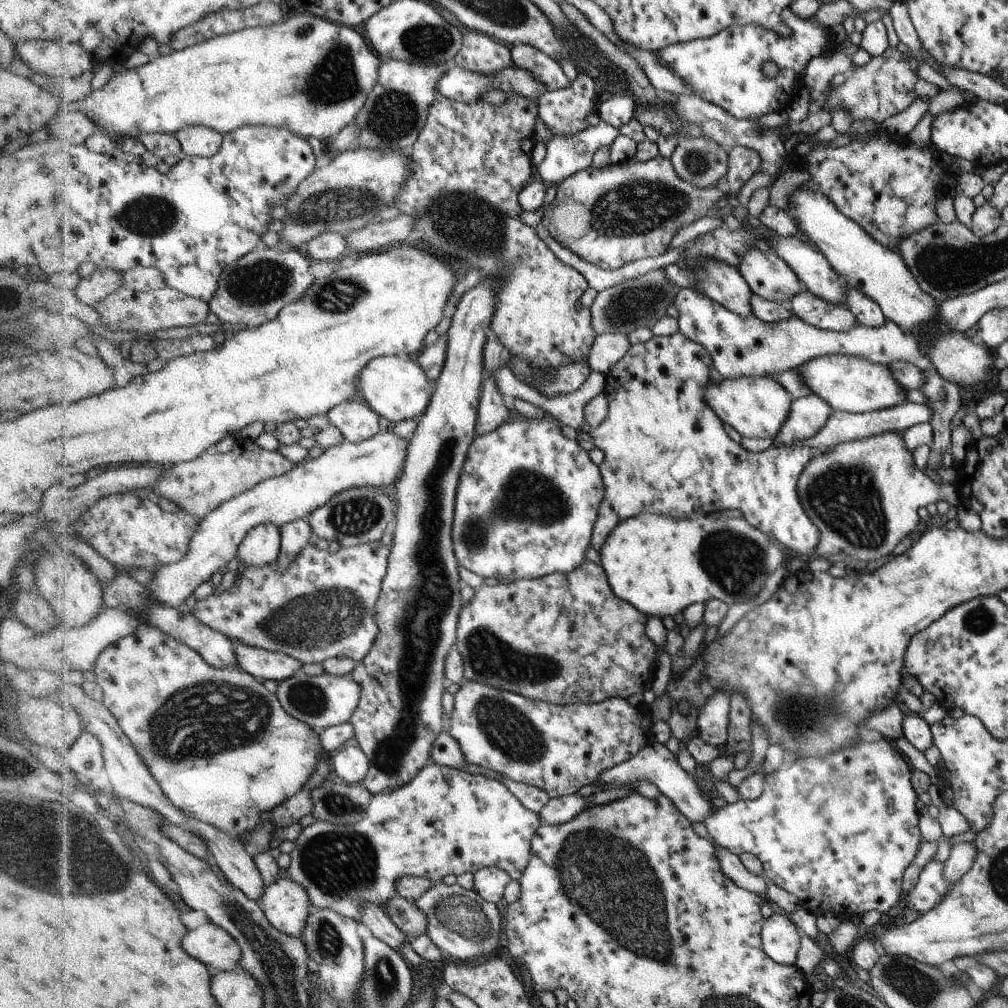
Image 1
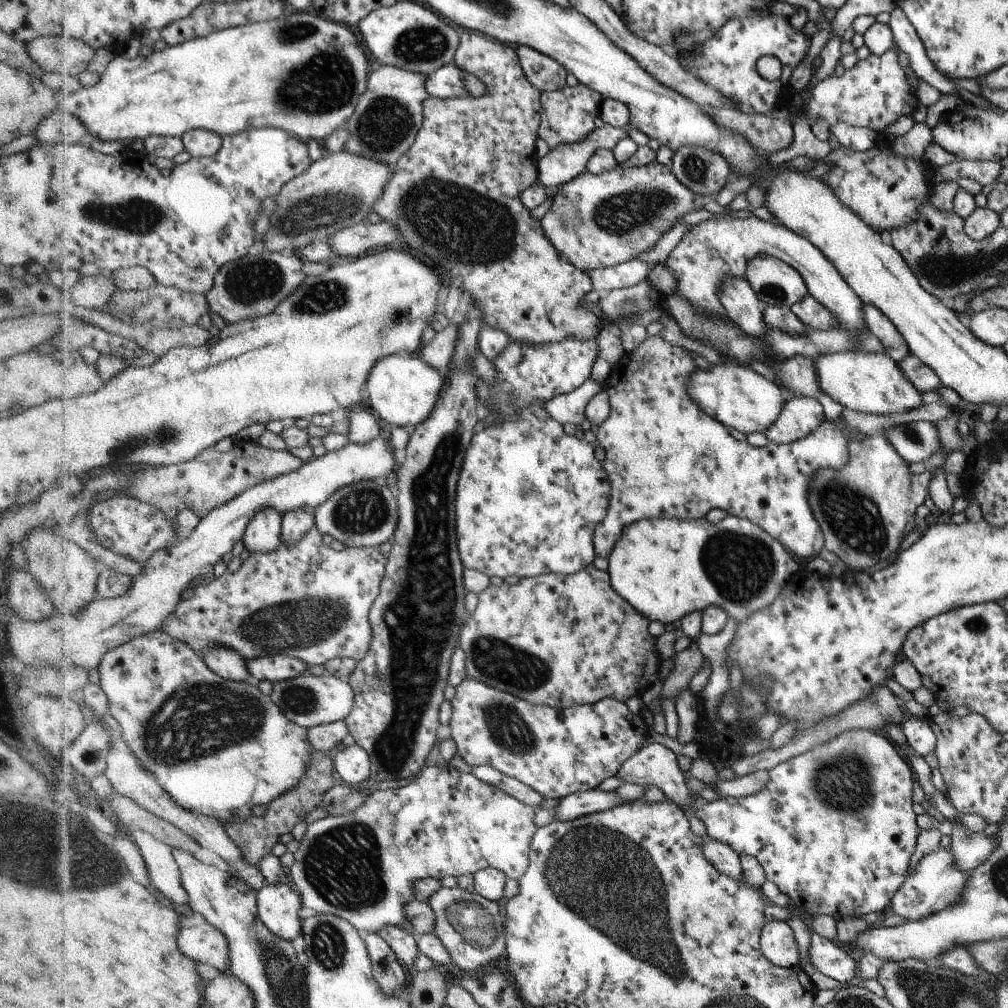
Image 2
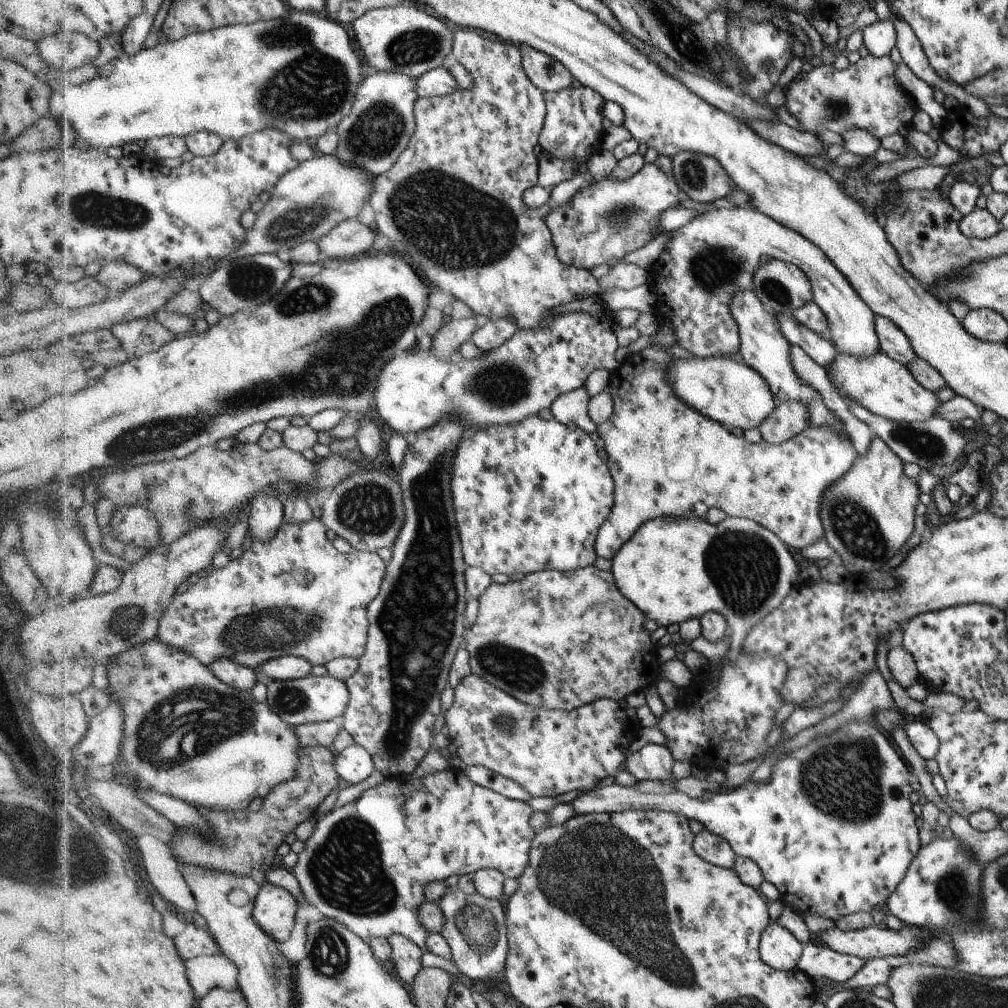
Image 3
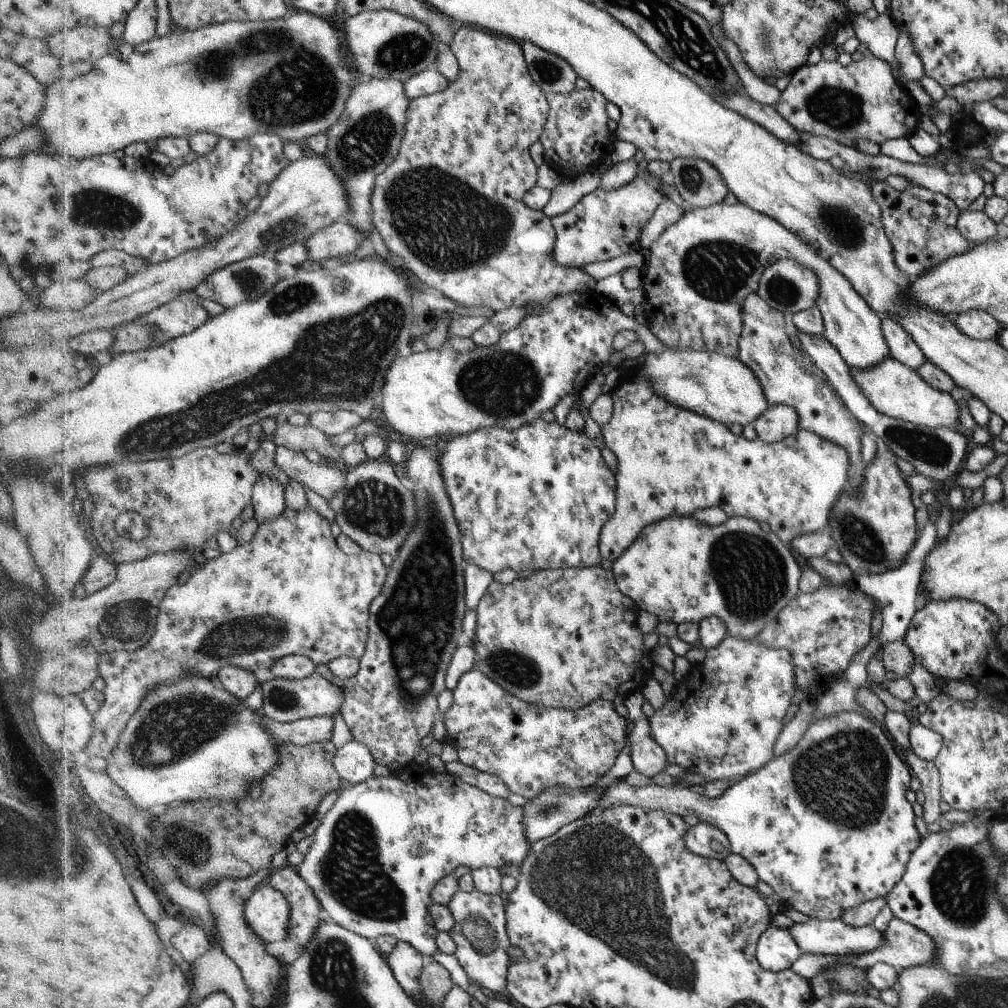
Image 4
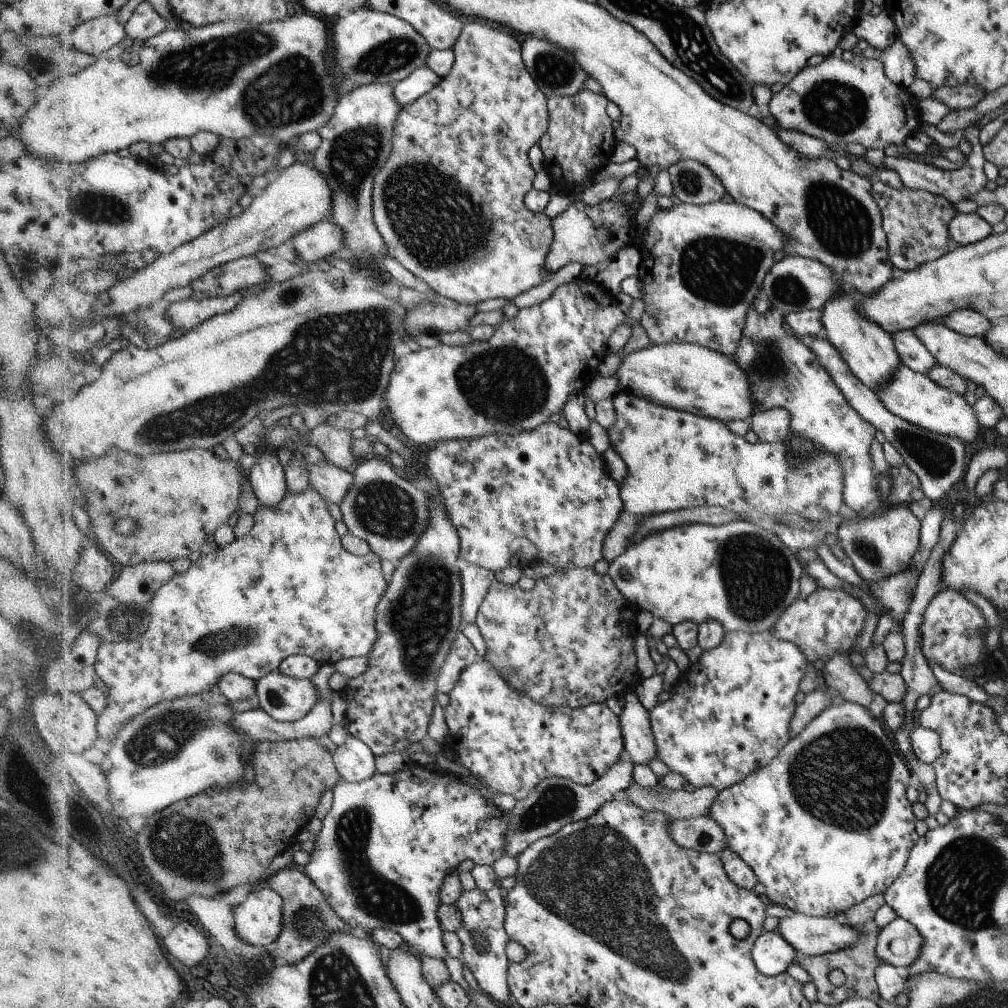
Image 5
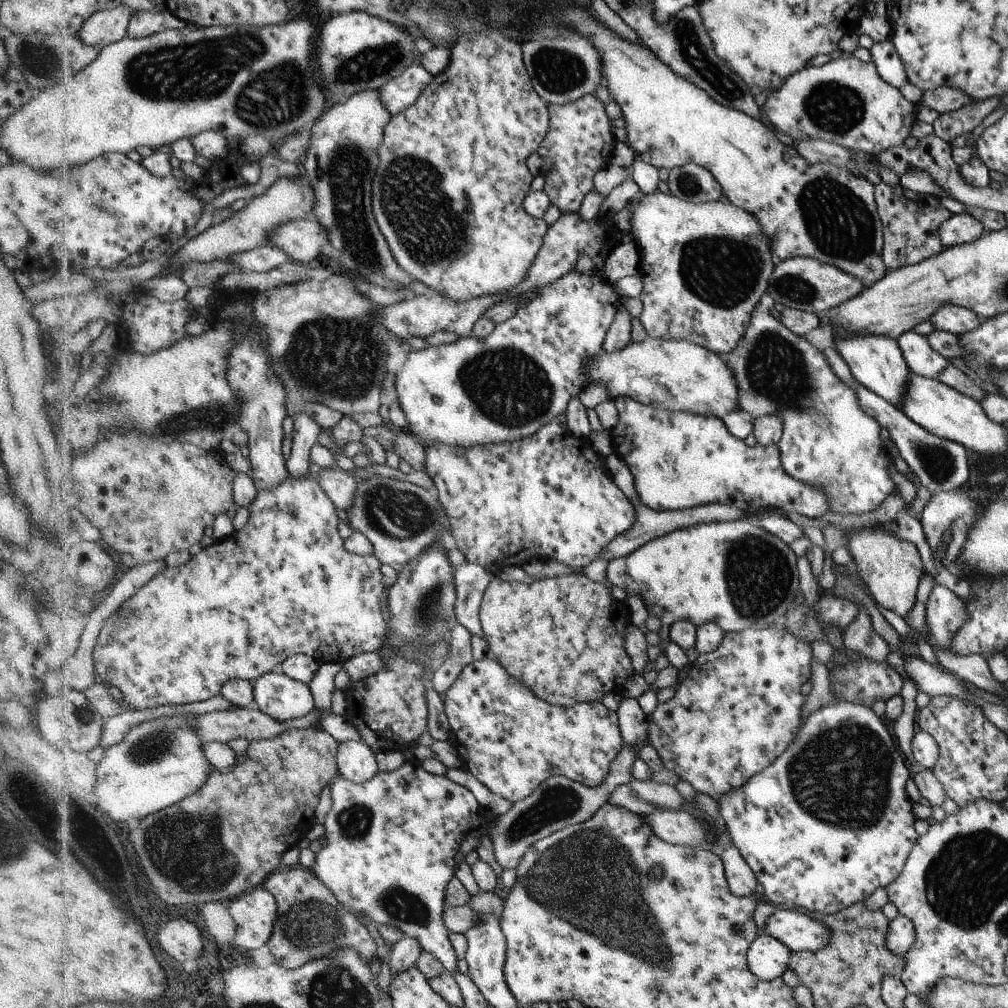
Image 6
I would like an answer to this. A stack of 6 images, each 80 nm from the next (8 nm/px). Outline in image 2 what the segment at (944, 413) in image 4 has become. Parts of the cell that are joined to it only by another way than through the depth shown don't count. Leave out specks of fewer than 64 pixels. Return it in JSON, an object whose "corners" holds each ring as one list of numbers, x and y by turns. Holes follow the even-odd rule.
{"corners":[[846,351,820,355,814,360,818,384,845,409,877,415,903,413,920,406,920,392,900,370,898,362,886,354]]}

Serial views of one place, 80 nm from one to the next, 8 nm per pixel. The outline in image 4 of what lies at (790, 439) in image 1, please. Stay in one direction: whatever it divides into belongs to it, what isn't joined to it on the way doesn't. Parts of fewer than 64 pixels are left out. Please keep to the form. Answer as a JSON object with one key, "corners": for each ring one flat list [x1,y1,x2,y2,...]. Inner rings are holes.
{"corners":[[772,405,753,423,757,438,766,444,777,443,800,429,797,410,790,405]]}

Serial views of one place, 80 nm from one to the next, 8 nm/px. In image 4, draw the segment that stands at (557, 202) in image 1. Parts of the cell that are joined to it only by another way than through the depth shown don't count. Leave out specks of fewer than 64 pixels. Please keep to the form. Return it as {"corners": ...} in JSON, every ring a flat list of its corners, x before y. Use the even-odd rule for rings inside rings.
{"corners":[[644,170,639,172,634,180,618,188,609,191,602,187,596,188,594,192,580,198,568,212,553,216,551,223,555,227,556,235,553,259,563,267,581,268,586,264,604,262,604,260,616,258,621,254,638,249,642,228,648,224,648,220,652,218,656,208,668,199,662,187,663,180,666,181,666,178,663,176,657,177,650,171]]}

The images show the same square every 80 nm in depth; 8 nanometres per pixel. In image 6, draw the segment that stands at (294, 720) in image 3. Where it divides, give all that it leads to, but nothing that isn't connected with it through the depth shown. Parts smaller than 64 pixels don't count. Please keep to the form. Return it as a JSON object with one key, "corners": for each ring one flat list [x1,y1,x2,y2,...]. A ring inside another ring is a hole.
{"corners":[[282,671,265,674,255,683,256,707,279,721,304,718,315,708,314,694,308,683]]}

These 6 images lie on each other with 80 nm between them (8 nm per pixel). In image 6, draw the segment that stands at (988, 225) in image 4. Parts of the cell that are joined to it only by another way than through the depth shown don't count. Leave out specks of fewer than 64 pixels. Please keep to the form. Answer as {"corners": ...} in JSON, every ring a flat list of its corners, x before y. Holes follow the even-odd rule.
{"corners":[[966,212,952,216,940,228,944,249,978,241,986,232,984,223]]}

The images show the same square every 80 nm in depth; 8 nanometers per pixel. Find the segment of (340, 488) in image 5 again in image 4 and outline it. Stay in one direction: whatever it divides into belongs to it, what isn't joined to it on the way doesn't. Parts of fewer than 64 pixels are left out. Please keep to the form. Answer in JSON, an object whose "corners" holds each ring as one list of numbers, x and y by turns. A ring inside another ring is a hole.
{"corners":[[279,446,276,458,277,466,284,470,290,479,300,481,326,500,340,490,345,483,345,468,338,467,326,459,319,463,308,460,303,451]]}

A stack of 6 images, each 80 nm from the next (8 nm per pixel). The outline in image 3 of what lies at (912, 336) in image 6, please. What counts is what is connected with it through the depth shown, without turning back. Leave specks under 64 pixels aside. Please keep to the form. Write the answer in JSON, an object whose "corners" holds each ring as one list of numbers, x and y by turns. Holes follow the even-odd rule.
{"corners":[[876,315,875,326,880,348,887,355,906,366,918,357,907,335,892,322,892,319]]}

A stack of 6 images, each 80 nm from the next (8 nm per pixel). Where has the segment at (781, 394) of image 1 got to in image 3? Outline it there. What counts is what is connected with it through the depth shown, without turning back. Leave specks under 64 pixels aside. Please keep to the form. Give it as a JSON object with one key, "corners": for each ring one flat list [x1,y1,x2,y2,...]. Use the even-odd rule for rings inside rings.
{"corners":[[727,357,673,359,668,372,668,382,679,398,704,416,719,422,727,431,759,428,775,412,778,404,770,384,759,371]]}

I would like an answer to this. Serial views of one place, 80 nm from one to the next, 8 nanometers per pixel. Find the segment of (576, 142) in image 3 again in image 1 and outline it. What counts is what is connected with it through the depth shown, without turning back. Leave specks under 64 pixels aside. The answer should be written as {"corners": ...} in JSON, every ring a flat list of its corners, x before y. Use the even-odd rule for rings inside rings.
{"corners":[[578,72,570,86,538,98,539,118,554,134,574,134,587,128,586,115,597,112,599,98,595,80]]}

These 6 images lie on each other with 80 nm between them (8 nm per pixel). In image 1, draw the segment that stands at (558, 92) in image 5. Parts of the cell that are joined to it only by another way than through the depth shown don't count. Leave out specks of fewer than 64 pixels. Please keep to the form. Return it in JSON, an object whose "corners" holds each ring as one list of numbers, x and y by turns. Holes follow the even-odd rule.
{"corners":[[516,43,512,51,514,64,530,70,547,86,548,91,565,89,571,85,561,65,544,51,530,44]]}

